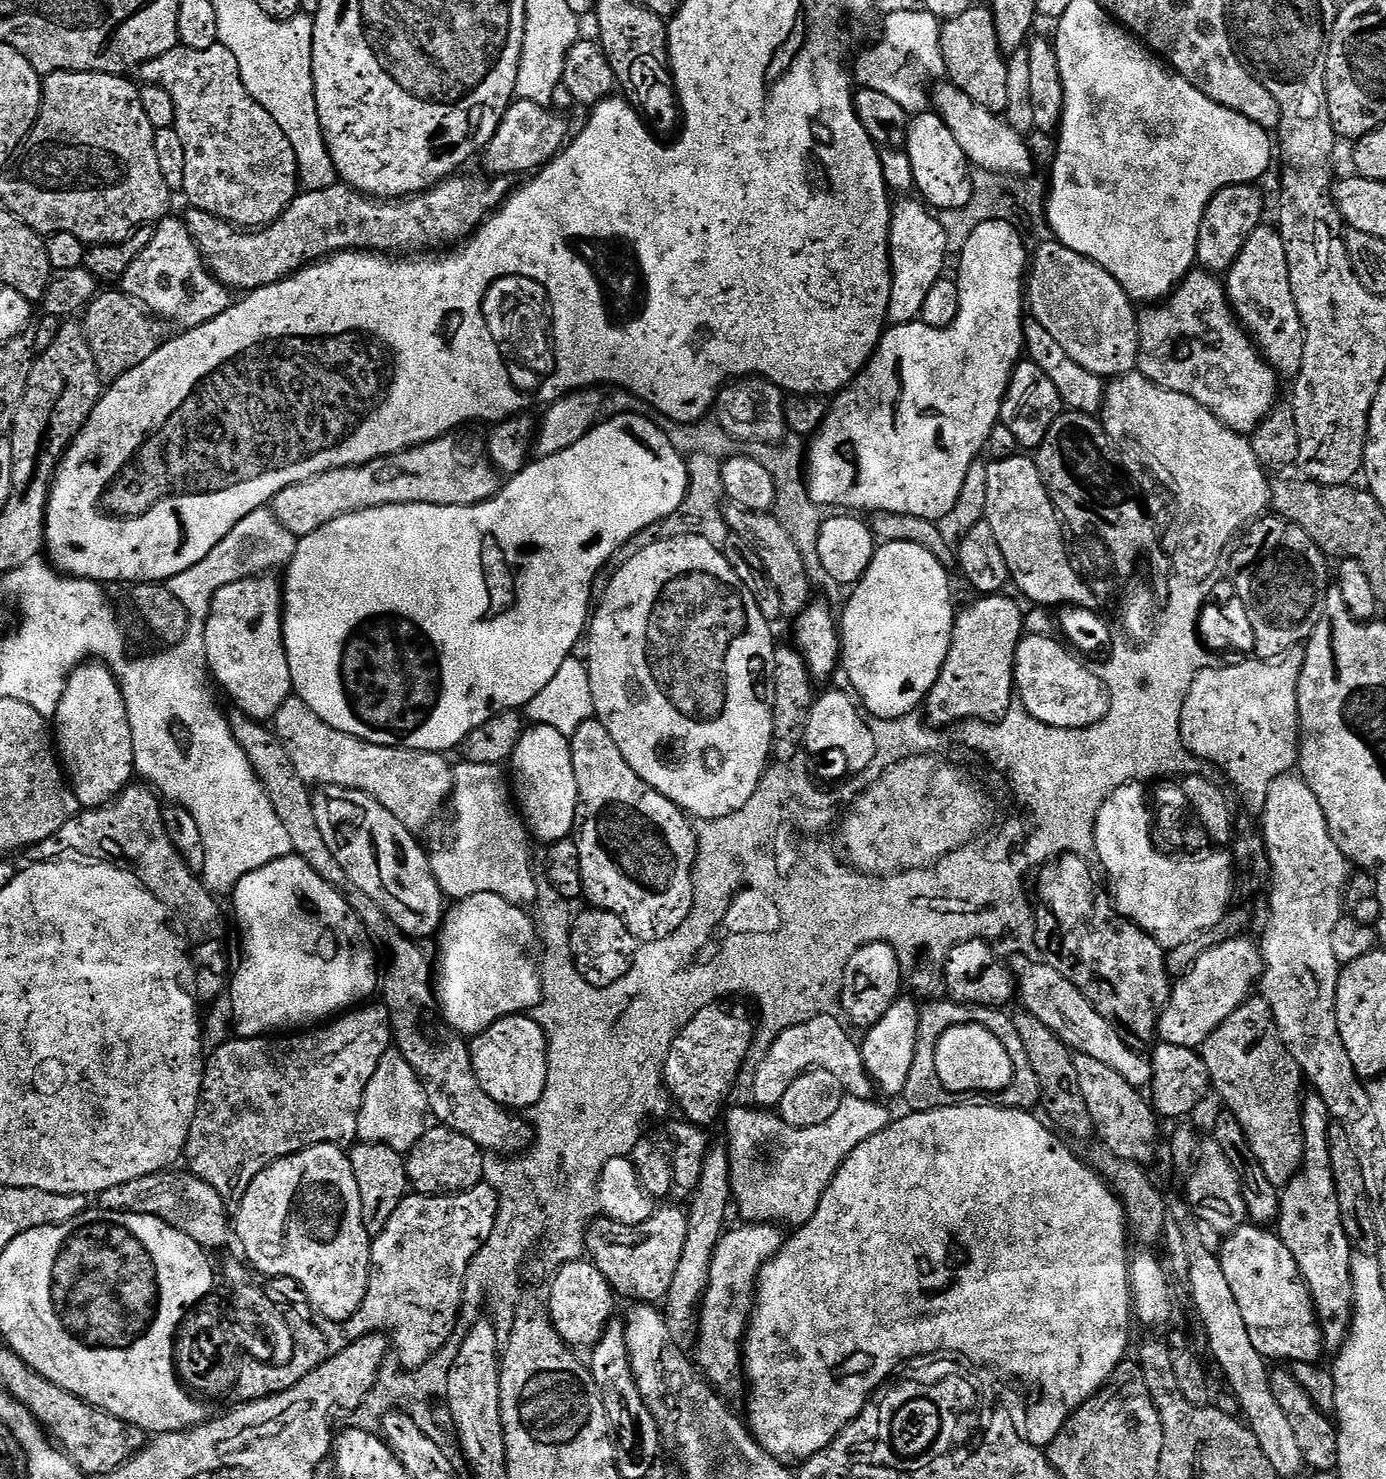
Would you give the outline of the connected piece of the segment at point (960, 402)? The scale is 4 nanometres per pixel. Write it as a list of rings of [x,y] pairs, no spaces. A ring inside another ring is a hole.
[[[991,220],[982,222],[970,238],[966,238],[966,246],[958,253],[960,260],[960,309],[958,318],[948,328],[931,328],[923,322],[898,324],[889,327],[880,337],[880,345],[868,360],[868,365],[860,371],[860,375],[831,401],[828,416],[824,425],[811,437],[806,448],[806,491],[815,504],[828,510],[847,510],[852,514],[875,514],[889,512],[890,514],[914,514],[914,518],[926,518],[939,521],[950,510],[954,510],[954,502],[958,502],[958,494],[962,494],[962,482],[966,482],[966,472],[974,461],[981,459],[985,451],[991,431],[1000,423],[1000,407],[1012,377],[1012,371],[1025,355],[1024,322],[1026,319],[1026,269],[1030,264],[1030,252],[1027,252],[1026,241],[1020,231],[1010,222]]]

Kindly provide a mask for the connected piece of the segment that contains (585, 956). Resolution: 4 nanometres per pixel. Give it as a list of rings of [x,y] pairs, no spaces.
[[[589,907],[575,917],[572,922],[572,955],[574,967],[580,971],[582,979],[588,983],[589,989],[606,988],[618,982],[631,970],[635,962],[638,941],[634,934],[618,918],[618,914],[610,914],[601,908]]]

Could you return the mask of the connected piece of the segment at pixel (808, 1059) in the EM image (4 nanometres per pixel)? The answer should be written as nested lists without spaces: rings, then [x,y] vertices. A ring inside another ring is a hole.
[[[835,1015],[810,1018],[810,1022],[802,1022],[798,1026],[787,1028],[786,1031],[781,1032],[779,1036],[769,1043],[772,1045],[769,1046],[768,1053],[761,1058],[760,1065],[757,1066],[756,1073],[752,1076],[752,1096],[757,1100],[753,1101],[761,1109],[779,1109],[782,1102],[782,1094],[786,1094],[786,1090],[790,1090],[790,1086],[794,1086],[794,1082],[800,1075],[812,1069],[829,1071],[830,1074],[834,1074],[847,1095],[854,1098],[862,1098],[863,1100],[873,1099],[874,1085],[870,1074],[866,1070],[864,1060],[860,1057],[860,1044],[857,1041],[852,1041],[851,1034],[836,1019]]]

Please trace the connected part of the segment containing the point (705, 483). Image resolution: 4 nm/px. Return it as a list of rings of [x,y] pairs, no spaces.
[[[694,454],[687,457],[686,463],[690,487],[688,497],[684,499],[682,506],[678,506],[678,510],[674,510],[674,514],[670,514],[666,519],[660,520],[637,535],[631,536],[618,550],[614,550],[614,554],[608,560],[607,567],[611,573],[622,570],[622,566],[626,562],[630,562],[630,558],[634,558],[634,554],[646,550],[646,546],[654,546],[654,542],[669,540],[670,538],[682,538],[683,536],[711,537],[712,531],[718,526],[721,527],[721,512],[726,504],[722,470],[720,469],[721,461],[710,458],[708,454]]]

